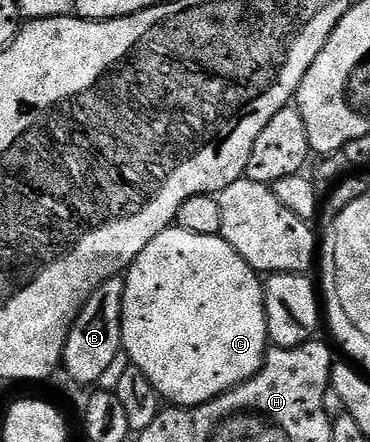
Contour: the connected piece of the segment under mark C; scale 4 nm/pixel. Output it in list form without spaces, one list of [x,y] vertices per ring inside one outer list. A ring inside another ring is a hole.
[[[171,227],[156,235],[144,251],[134,260],[129,269],[125,270],[124,303],[122,304],[122,348],[130,364],[134,365],[144,375],[148,375],[148,383],[156,387],[159,398],[163,402],[174,407],[189,407],[191,405],[203,405],[220,395],[224,395],[229,389],[235,389],[240,383],[252,379],[260,371],[263,359],[268,352],[268,323],[266,322],[266,308],[264,307],[264,281],[254,268],[240,255],[236,255],[234,248],[223,237],[212,235],[192,235],[192,231],[184,231],[177,227]]]

